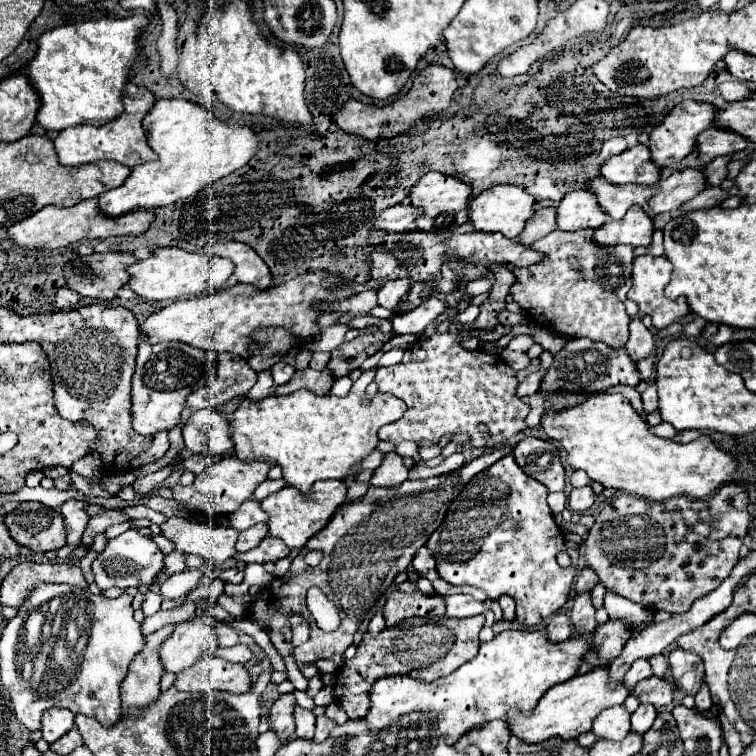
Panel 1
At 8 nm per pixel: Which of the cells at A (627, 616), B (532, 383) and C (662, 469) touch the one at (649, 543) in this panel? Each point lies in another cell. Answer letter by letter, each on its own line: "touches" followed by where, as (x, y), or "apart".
A: touches (631, 600)
B: apart
C: touches (673, 497)

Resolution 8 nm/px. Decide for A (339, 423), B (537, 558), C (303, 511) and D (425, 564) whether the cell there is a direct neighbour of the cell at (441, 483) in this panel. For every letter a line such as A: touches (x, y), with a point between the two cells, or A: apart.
A: apart
B: touches (467, 482)
C: touches (323, 526)
D: touches (414, 555)

